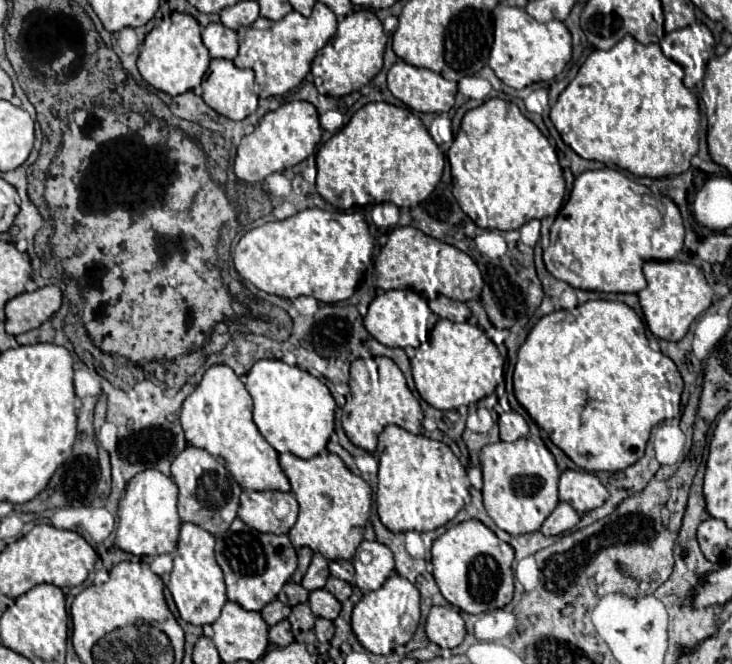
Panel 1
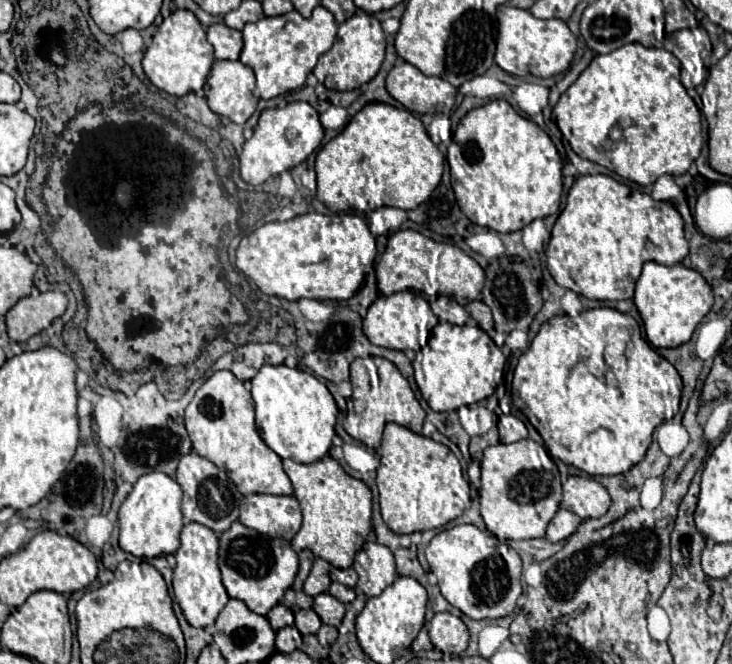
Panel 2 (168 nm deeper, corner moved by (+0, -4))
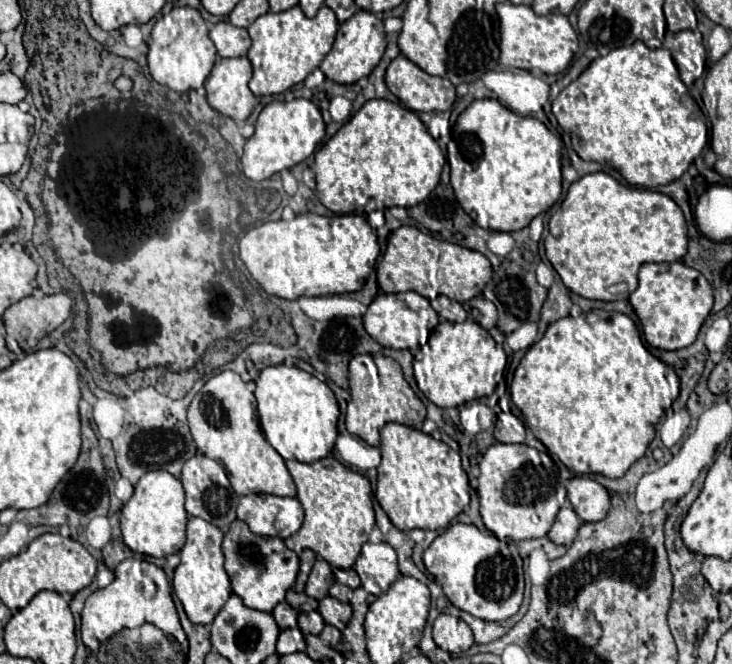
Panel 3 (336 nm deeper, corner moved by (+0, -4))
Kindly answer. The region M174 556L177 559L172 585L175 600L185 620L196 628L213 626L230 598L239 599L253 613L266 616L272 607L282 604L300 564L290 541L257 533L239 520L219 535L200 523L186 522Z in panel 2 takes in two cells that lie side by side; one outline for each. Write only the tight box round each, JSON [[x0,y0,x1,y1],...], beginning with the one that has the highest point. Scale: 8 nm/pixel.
[[218,520,300,616],[173,522,230,627]]

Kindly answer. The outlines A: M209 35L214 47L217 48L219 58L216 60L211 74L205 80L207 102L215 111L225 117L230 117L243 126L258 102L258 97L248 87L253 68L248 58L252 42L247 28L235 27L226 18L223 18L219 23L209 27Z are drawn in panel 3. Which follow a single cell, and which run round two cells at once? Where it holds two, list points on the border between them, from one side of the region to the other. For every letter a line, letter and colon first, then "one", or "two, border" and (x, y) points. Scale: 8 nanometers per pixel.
A: two, border (219, 57), (245, 56), (247, 58)

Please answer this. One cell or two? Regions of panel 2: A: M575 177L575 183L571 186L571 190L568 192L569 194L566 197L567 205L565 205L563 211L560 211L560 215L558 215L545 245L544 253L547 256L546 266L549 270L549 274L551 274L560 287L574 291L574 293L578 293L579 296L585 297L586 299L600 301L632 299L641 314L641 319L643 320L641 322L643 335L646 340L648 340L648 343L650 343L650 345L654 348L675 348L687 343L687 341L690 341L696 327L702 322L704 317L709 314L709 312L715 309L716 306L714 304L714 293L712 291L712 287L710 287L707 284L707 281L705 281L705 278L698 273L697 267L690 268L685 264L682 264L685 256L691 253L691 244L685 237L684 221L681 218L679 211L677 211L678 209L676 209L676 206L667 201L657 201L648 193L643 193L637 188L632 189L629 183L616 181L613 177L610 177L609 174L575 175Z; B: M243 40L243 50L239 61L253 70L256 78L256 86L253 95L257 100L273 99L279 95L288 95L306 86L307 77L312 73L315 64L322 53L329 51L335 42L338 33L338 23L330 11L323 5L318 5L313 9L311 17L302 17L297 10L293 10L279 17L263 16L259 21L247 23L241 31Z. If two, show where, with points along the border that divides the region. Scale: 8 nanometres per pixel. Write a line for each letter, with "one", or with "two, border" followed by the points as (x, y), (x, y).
A: two, border (681, 263), (677, 262), (667, 265), (653, 261), (645, 262), (635, 283), (632, 298)
B: one

